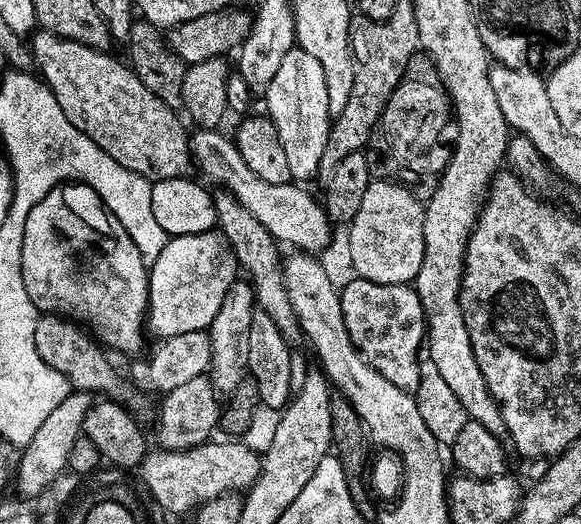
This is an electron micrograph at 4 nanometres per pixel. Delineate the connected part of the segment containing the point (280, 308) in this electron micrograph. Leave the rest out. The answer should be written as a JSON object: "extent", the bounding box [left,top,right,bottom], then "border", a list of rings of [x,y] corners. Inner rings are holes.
{"extent":[212,191,303,344],"border":[[[230,191],[212,194],[216,208],[217,225],[220,232],[228,239],[238,264],[249,273],[248,278],[255,291],[258,308],[273,319],[281,331],[284,342],[288,344],[300,339],[303,334],[294,313],[283,281],[282,260],[279,259],[280,246],[272,234]],[[279,248],[279,249],[278,249]]]}

